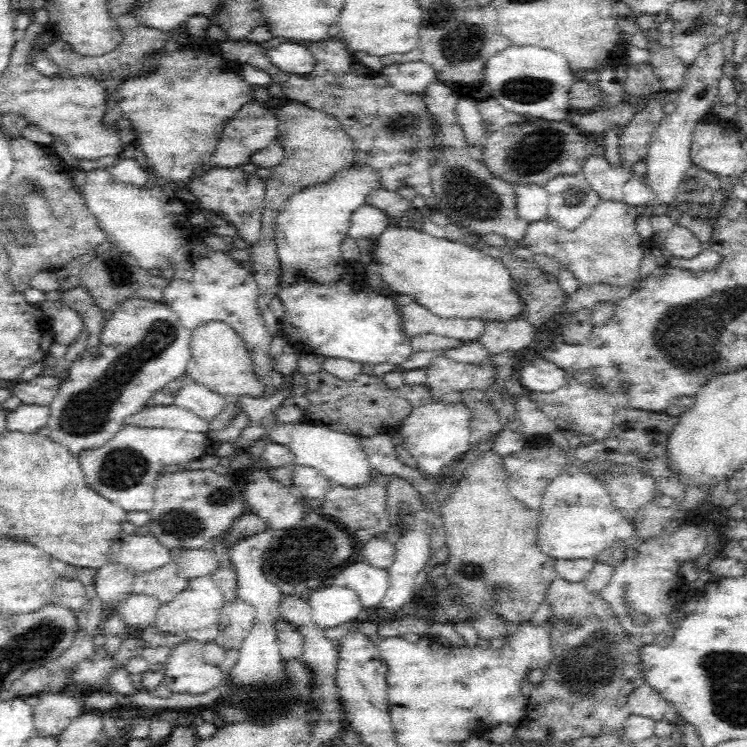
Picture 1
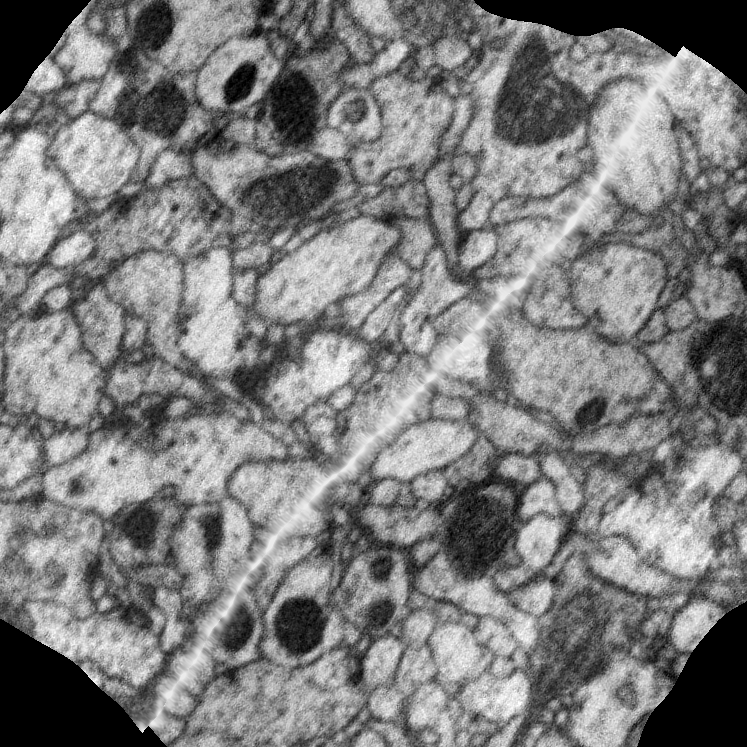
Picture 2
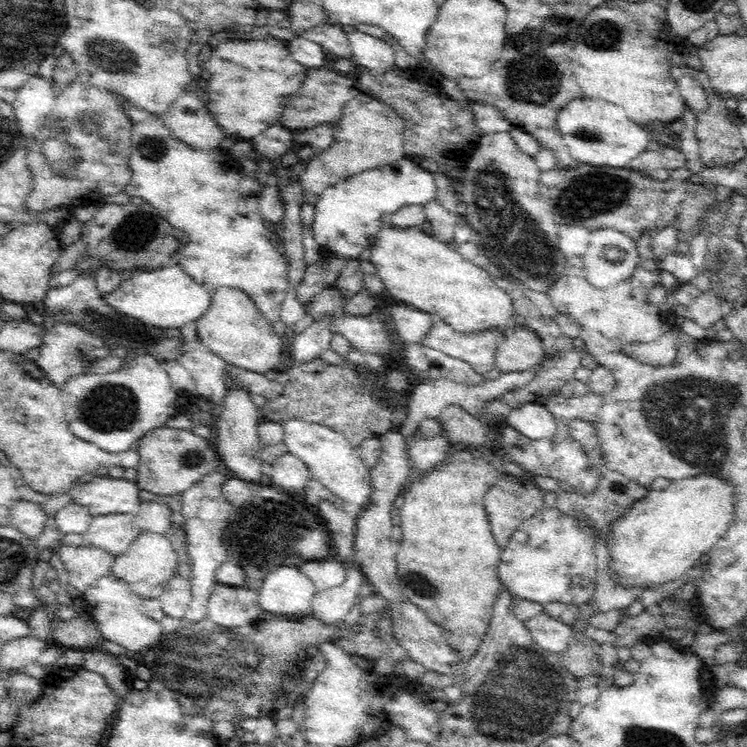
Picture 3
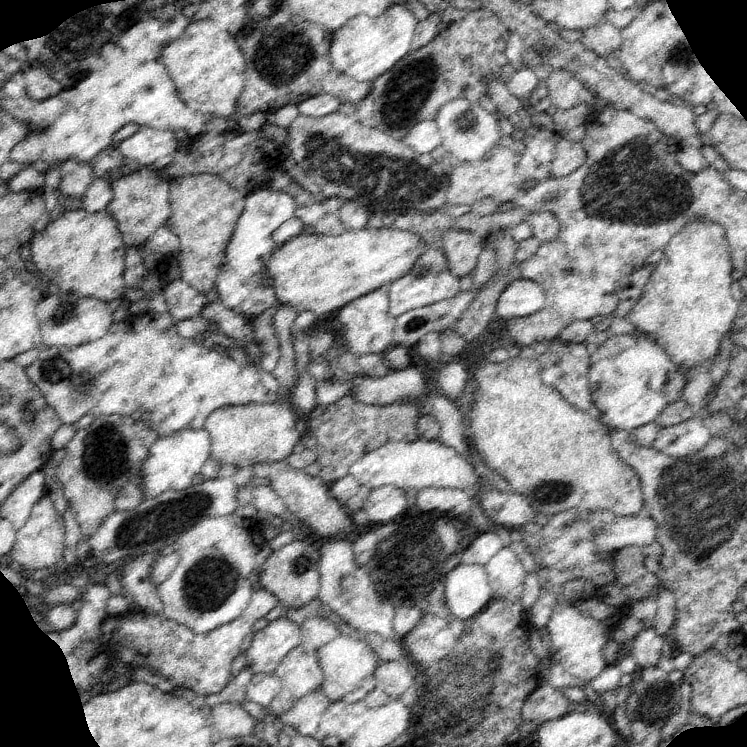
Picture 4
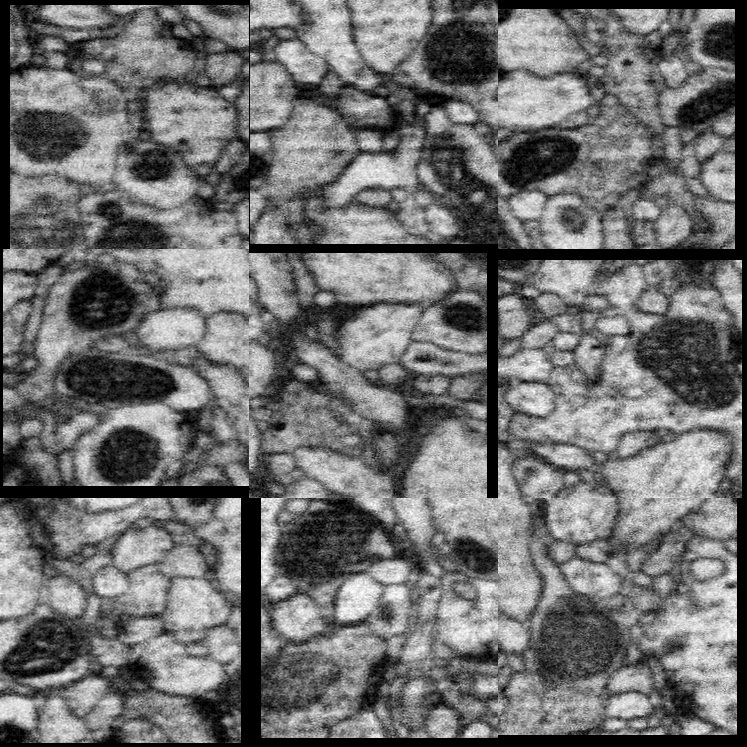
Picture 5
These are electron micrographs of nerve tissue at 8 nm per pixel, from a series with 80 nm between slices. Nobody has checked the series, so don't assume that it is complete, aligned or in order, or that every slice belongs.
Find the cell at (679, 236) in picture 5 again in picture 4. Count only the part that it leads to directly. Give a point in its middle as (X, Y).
(565, 90)

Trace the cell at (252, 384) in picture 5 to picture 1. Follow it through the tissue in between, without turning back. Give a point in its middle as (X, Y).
(220, 360)

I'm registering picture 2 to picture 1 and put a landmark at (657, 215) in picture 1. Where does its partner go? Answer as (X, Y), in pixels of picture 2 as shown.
(417, 56)

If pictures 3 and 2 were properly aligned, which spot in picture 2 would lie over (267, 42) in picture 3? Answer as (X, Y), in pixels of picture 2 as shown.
(24, 340)

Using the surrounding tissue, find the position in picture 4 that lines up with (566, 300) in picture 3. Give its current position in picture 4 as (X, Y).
(460, 186)

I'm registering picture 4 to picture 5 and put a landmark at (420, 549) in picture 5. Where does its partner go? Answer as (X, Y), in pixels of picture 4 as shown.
(499, 513)

